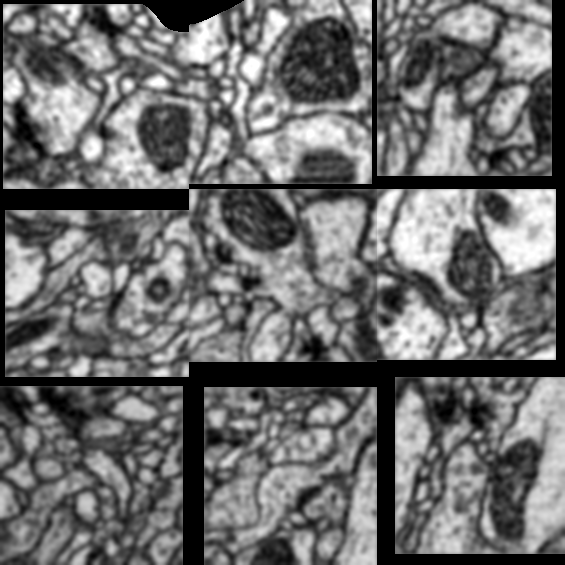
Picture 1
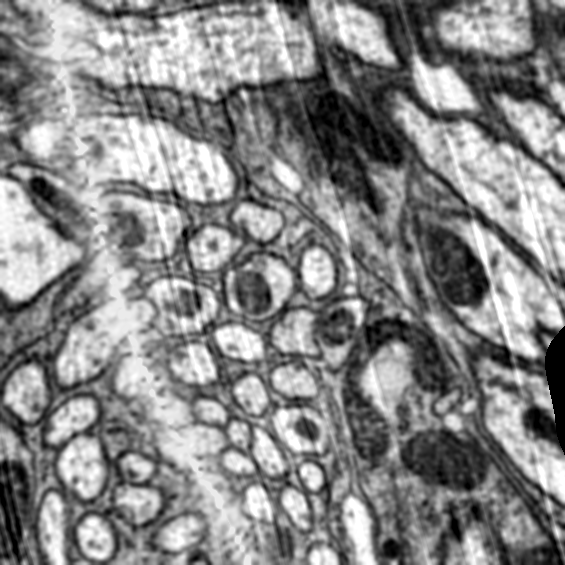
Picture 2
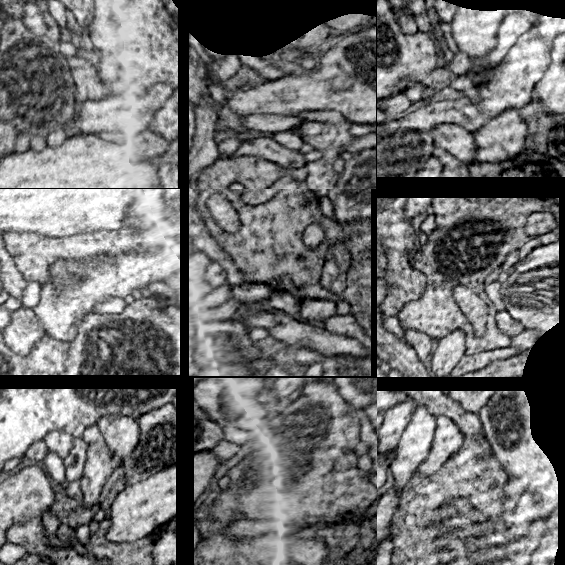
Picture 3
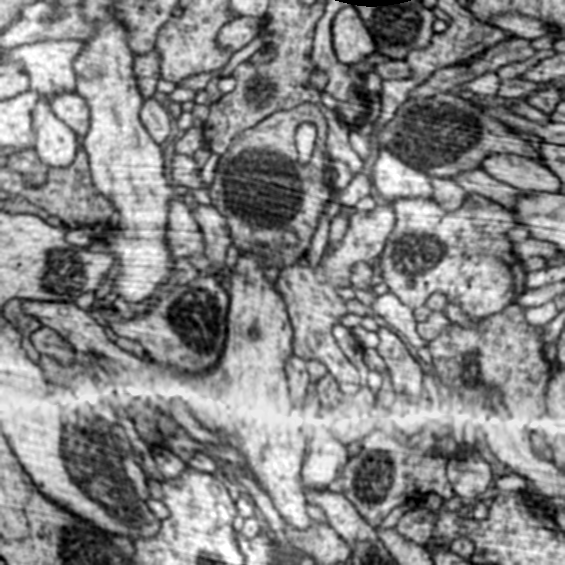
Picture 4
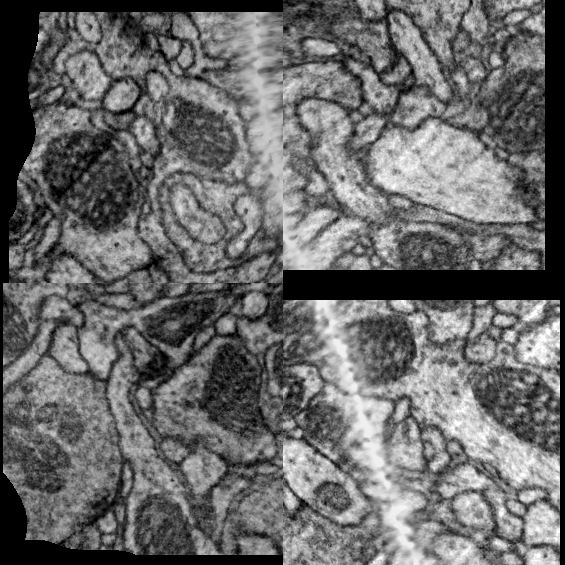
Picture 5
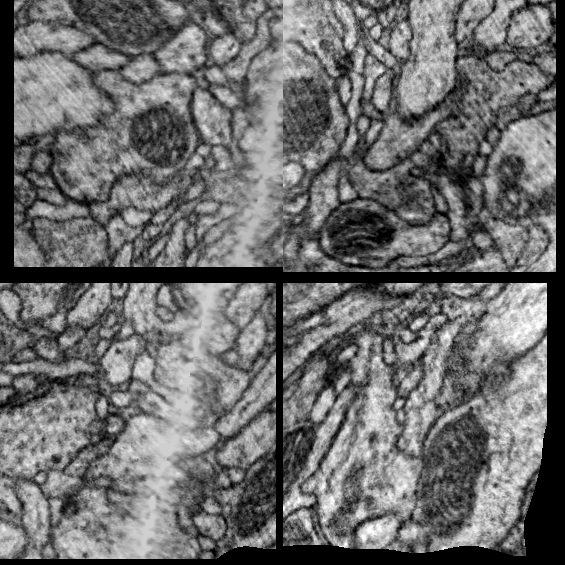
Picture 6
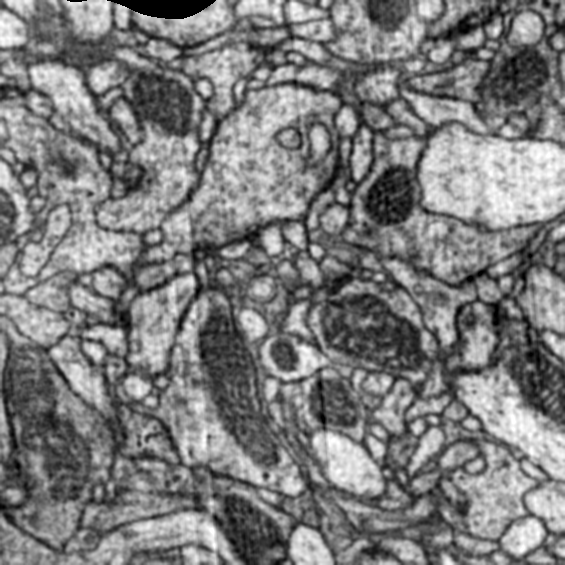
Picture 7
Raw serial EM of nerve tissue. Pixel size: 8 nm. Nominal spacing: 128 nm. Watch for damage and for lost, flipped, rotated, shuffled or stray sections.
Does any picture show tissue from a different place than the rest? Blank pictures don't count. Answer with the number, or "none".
2

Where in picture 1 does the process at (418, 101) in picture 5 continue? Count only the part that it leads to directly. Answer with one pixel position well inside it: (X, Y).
(148, 294)

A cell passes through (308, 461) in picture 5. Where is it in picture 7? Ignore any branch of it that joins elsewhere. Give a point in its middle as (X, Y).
(348, 466)

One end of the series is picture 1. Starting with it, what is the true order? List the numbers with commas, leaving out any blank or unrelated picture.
1, 4, 6, 7, 3, 5

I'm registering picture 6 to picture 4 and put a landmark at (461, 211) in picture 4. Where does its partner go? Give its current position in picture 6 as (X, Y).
(111, 100)

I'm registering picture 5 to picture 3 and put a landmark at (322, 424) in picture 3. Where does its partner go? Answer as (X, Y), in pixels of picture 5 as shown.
(218, 363)

